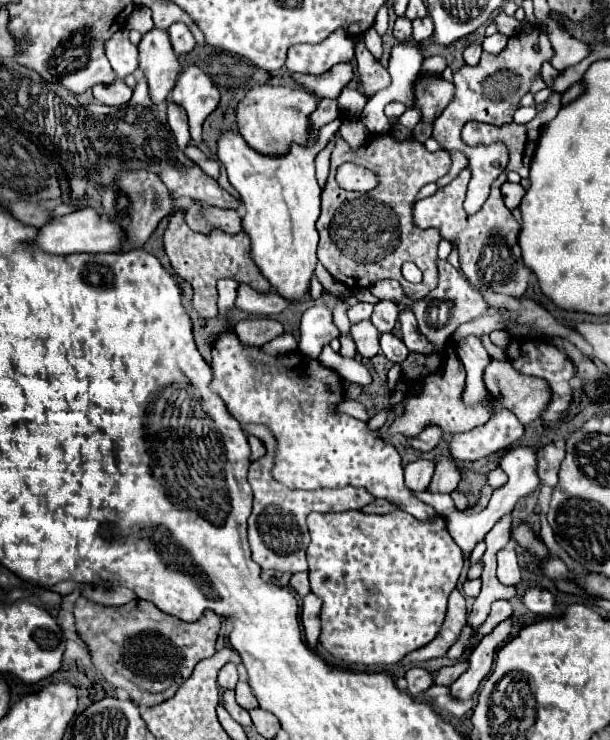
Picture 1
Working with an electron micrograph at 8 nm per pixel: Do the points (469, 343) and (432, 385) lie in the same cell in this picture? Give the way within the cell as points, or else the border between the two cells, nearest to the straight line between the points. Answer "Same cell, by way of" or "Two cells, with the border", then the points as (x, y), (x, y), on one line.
Two cells, with the border (452, 346), (466, 370), (466, 386), (463, 400), (470, 405), (480, 401), (491, 401)

